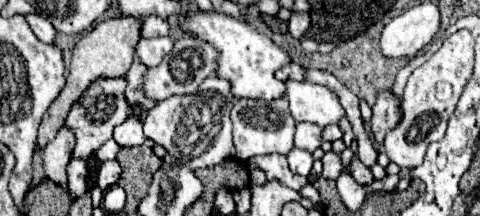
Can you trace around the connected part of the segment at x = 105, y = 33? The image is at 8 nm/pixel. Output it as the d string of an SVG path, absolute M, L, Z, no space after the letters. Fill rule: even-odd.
M111 18L105 22L99 22L91 32L87 32L73 48L73 58L71 58L71 68L69 68L69 76L67 76L67 84L61 90L61 94L57 96L57 100L51 104L49 108L49 116L43 118L41 126L39 126L39 138L37 138L37 148L43 150L59 132L59 128L63 128L65 118L71 110L71 106L83 96L83 92L99 78L119 78L125 76L131 62L133 62L133 54L135 54L135 44L139 42L139 20L135 18Z

